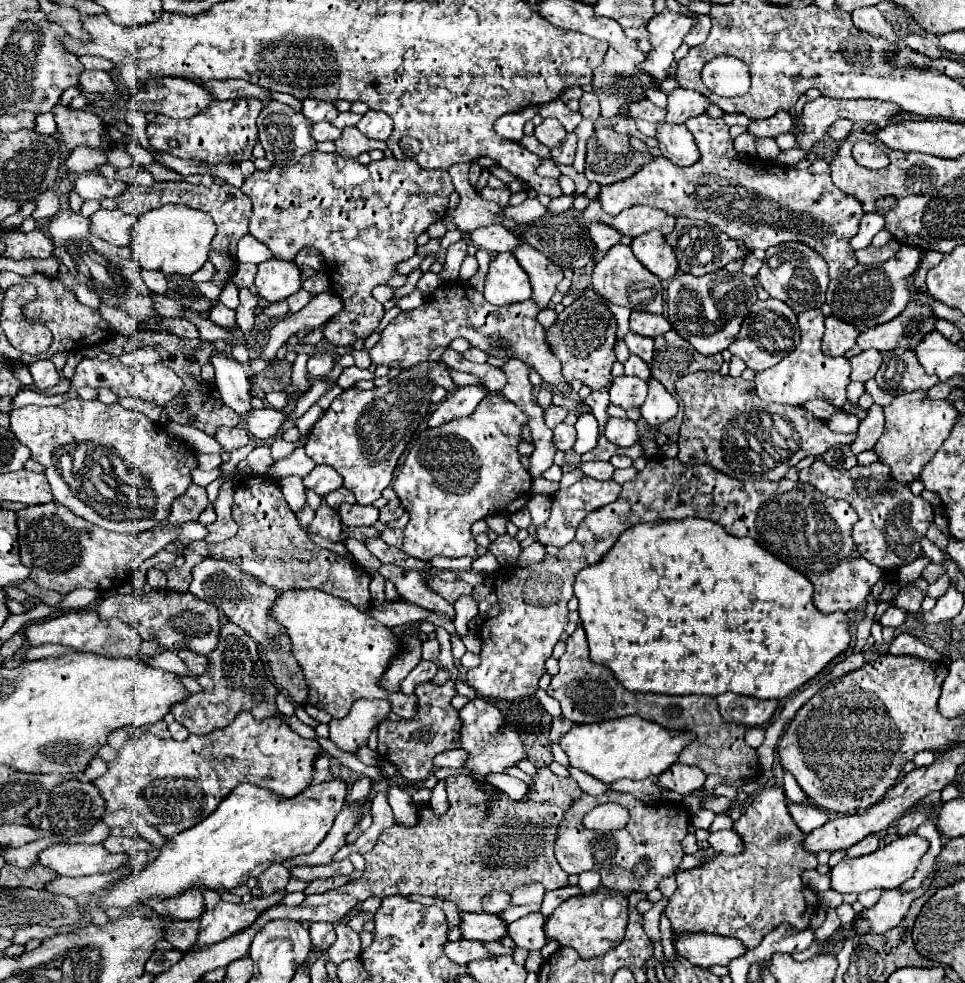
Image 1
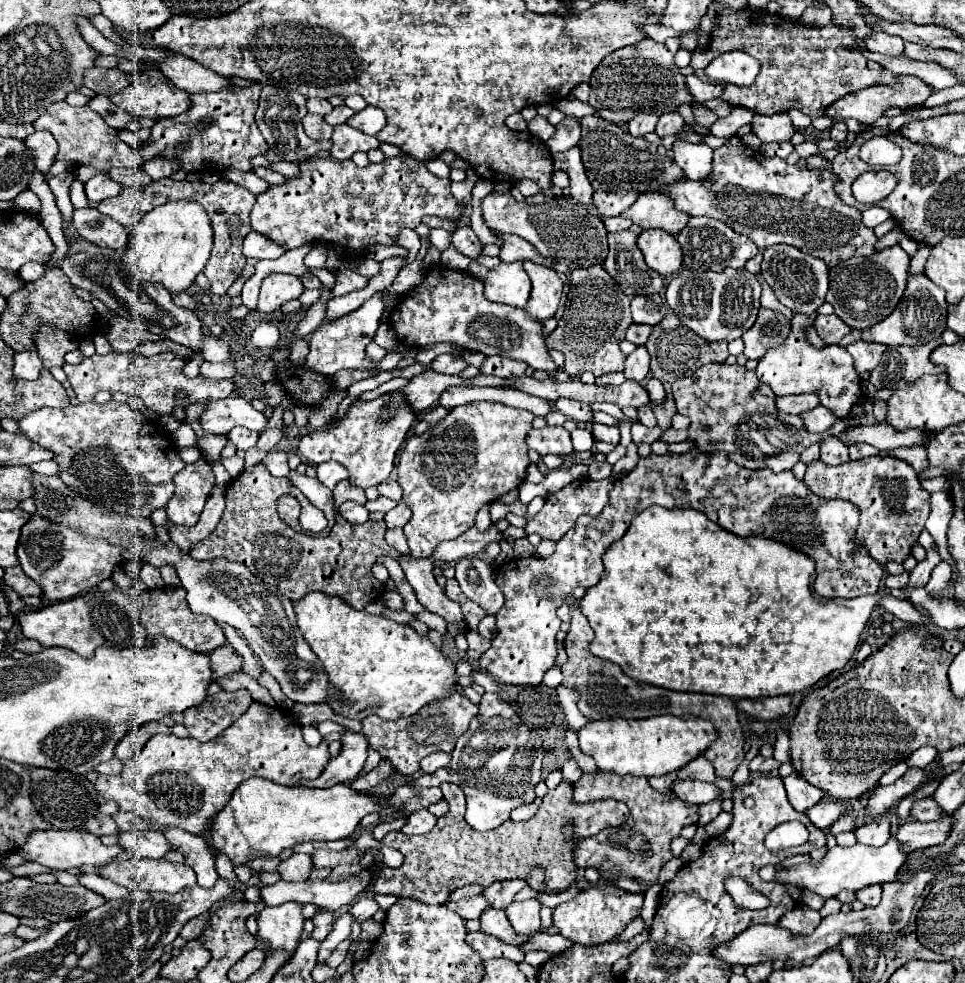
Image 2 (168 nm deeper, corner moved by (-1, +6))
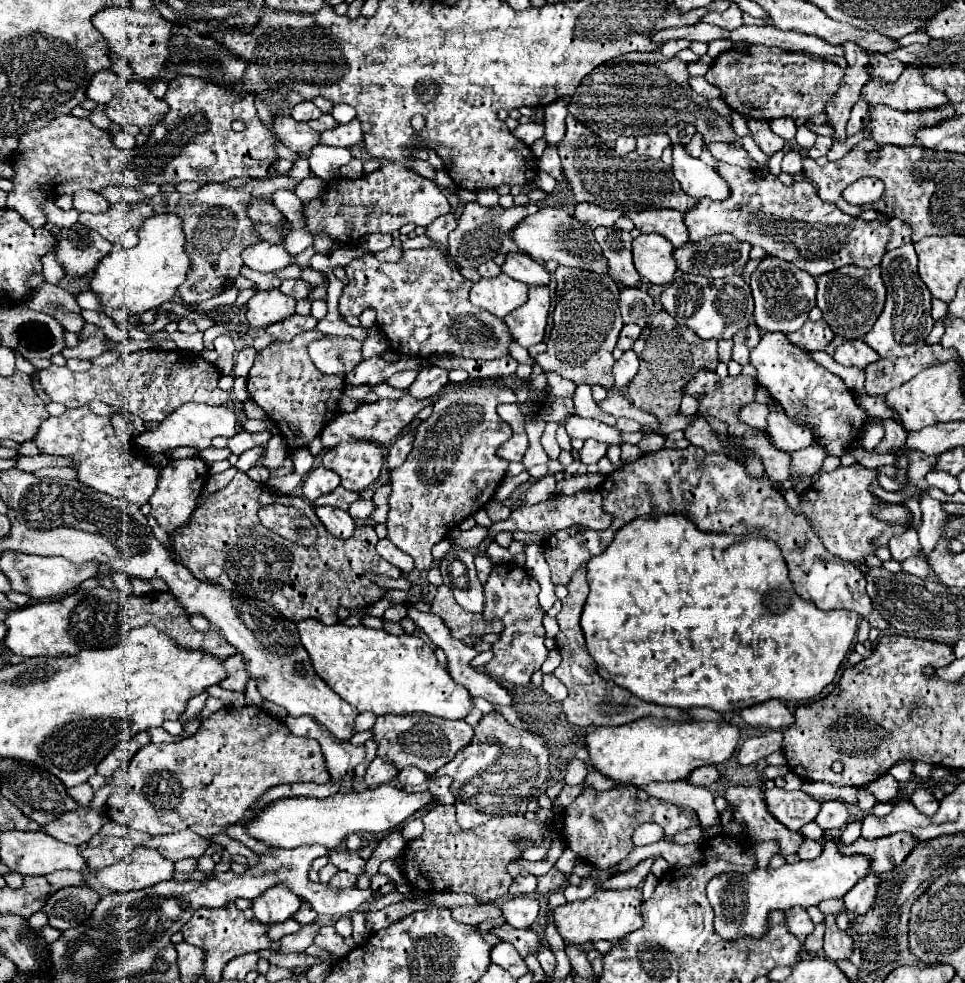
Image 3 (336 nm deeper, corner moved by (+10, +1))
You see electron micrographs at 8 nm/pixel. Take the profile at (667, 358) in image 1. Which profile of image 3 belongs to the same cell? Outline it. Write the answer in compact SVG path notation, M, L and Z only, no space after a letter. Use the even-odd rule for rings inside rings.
M660 311L650 325L642 329L642 335L632 347L640 359L638 375L628 385L628 399L642 411L652 413L660 421L674 415L680 407L680 399L684 393L684 387L690 379L700 369L710 369L714 371L718 365L718 355L716 355L716 341L704 341L690 331L690 327L678 325L672 315L666 311ZM698 369L698 371L696 371Z

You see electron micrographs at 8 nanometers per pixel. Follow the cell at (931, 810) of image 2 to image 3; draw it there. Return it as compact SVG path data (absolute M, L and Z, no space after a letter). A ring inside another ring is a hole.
M918 787L914 789L914 793L910 795L910 801L914 803L914 807L924 813L924 815L934 815L938 811L938 801L934 799L934 795L926 789L926 787Z

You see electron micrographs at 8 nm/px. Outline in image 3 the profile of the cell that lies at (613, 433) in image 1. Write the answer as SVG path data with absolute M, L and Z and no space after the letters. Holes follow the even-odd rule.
M586 439L584 447L578 451L578 455L584 465L590 465L590 463L598 463L606 455L606 449L608 449L606 443L596 443L594 439Z

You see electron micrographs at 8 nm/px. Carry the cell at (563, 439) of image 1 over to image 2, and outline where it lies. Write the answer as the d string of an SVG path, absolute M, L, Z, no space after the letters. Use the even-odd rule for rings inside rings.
M545 426L541 430L531 430L527 436L527 446L537 450L541 456L545 454L571 454L571 436L563 426Z

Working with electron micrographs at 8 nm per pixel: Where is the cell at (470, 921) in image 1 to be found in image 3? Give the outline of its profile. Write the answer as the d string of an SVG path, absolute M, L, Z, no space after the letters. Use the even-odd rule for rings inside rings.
M502 925L502 927L492 929L492 933L498 935L502 941L512 943L522 957L528 957L530 953L538 953L538 949L542 947L540 935L532 929L516 929L510 925Z

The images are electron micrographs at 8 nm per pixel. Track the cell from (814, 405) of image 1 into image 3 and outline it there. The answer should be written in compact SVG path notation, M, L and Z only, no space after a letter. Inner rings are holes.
M748 403L746 407L740 409L740 421L746 423L752 429L764 431L766 427L766 415L768 415L768 405L760 405L760 403Z

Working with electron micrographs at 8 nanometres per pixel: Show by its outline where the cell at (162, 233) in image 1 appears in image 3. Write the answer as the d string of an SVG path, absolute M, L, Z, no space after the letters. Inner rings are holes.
M156 215L142 223L140 243L134 249L118 249L106 255L96 267L90 289L98 297L102 313L113 319L116 325L126 325L130 317L156 309L170 301L178 287L186 279L190 259L184 253L182 219L176 215Z

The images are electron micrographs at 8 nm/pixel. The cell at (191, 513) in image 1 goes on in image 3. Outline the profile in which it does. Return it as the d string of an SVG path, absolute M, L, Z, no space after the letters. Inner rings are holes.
M200 457L170 459L170 463L160 471L158 487L150 497L150 505L152 505L150 515L158 521L158 525L164 531L168 531L168 535L172 535L180 525L184 525L190 519L192 511L196 509L198 497L204 491L206 481L208 481L208 465Z

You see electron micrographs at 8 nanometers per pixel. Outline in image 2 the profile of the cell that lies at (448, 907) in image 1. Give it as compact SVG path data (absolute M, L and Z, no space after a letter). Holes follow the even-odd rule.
M475 896L475 898L469 898L469 900L457 900L457 902L447 902L445 904L447 908L451 908L451 910L455 910L461 918L465 918L465 920L477 920L479 916L481 916L481 912L487 908L487 906L491 906L489 902L487 902L487 898L485 896Z

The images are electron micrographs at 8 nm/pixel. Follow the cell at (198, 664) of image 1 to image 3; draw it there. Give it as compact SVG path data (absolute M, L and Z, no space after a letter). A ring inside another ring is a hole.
M238 653L232 655L228 661L224 661L224 667L228 671L228 679L224 679L220 687L230 691L244 691L248 675L246 675L246 663L242 663L242 655Z

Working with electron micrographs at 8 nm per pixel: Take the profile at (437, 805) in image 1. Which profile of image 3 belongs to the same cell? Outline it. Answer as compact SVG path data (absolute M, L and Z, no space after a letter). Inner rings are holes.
M410 819L410 821L402 827L402 837L406 839L406 843L410 843L410 841L414 841L418 835L422 835L422 831L424 831L422 821L420 821L420 819Z

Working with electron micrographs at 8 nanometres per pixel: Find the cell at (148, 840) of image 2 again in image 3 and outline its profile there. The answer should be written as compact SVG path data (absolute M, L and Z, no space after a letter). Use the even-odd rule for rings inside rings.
M180 831L174 835L160 835L160 837L152 837L146 847L156 849L162 857L170 859L170 861L180 861L180 859L188 859L188 857L202 857L206 847L210 845L208 839L202 839L200 835L194 835L194 831Z

